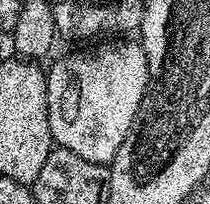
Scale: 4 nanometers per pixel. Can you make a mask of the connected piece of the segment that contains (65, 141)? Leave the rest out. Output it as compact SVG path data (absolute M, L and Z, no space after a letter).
M119 41L116 45L99 45L84 53L71 53L53 62L46 74L47 114L52 142L60 149L73 151L73 155L81 155L81 159L89 159L89 163L110 166L121 143L125 143L125 135L129 135L139 104L147 93L149 67L142 44Z

